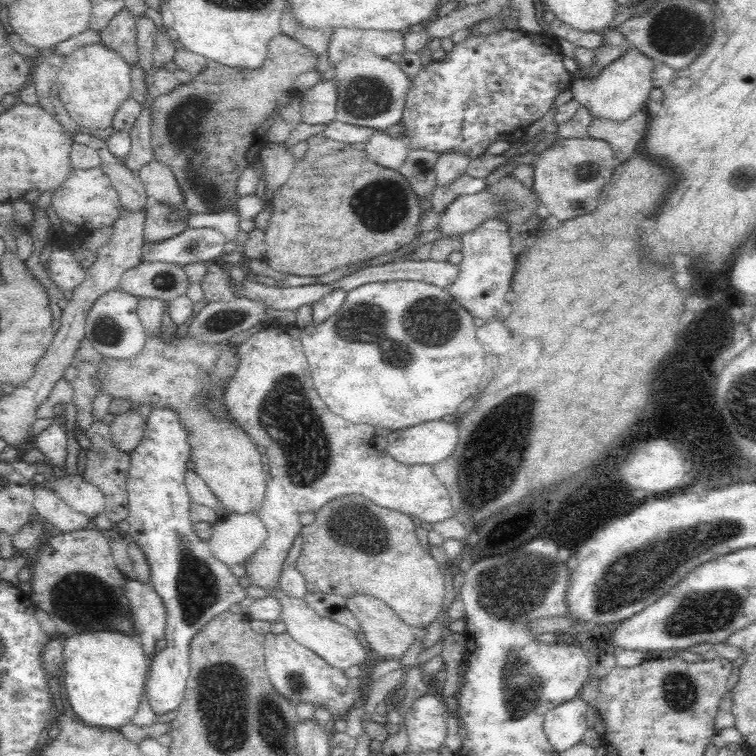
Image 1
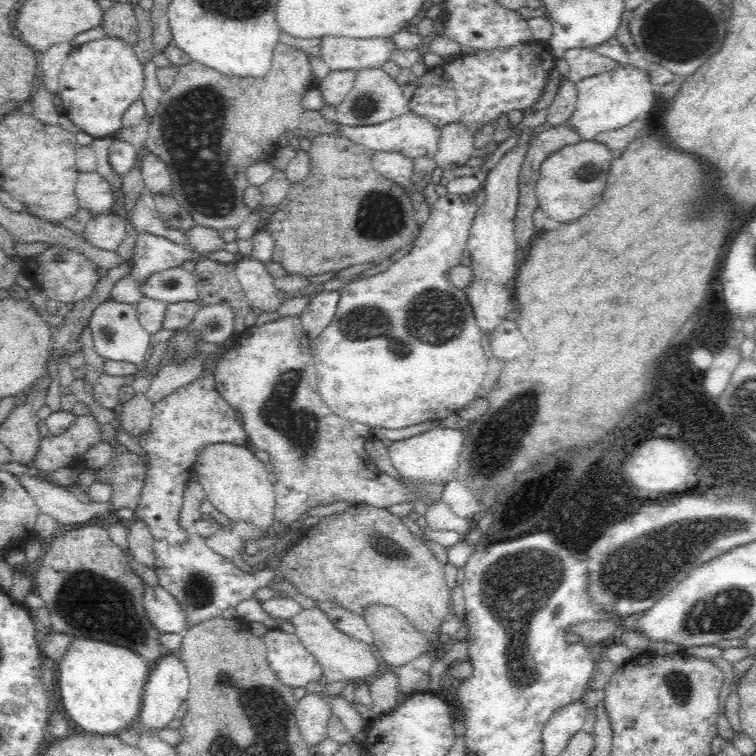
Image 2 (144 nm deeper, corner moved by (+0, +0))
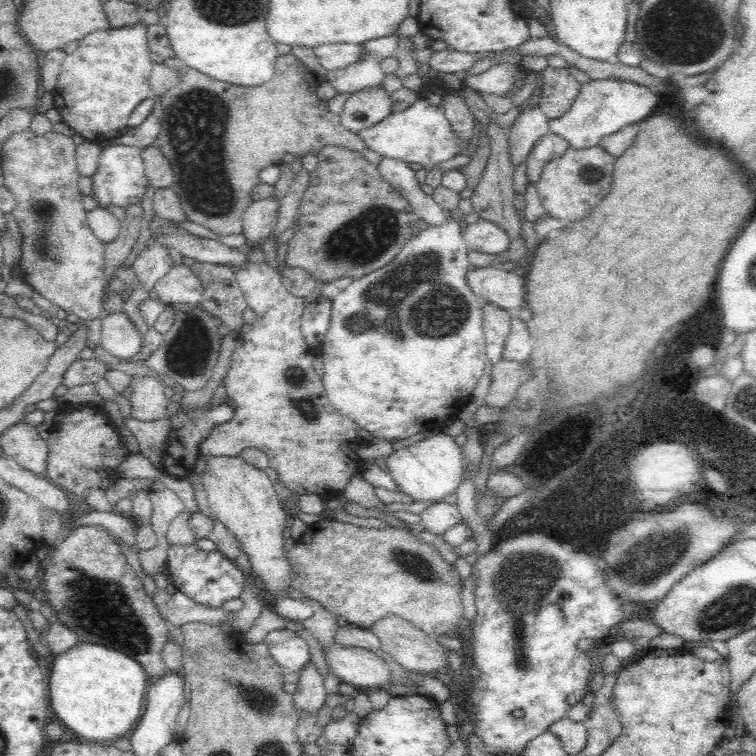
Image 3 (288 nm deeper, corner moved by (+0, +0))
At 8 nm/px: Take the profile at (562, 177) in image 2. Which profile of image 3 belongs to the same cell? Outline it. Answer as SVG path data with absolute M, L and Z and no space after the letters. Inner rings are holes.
M596 146L596 148L588 148L588 150L572 150L568 148L564 152L564 156L554 158L546 164L540 180L538 180L538 194L542 200L542 206L548 210L550 216L568 222L582 222L586 216L590 216L590 212L596 208L596 204L600 204L612 190L612 180L614 180L614 166L616 166L616 158L612 154L608 154L604 148ZM584 168L600 168L604 172L604 176L596 182L584 180L582 178L582 170Z

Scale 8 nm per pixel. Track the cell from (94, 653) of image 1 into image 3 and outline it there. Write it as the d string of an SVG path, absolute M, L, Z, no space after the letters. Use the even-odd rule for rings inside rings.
M86 644L70 648L56 656L46 684L50 704L66 730L72 730L86 742L106 742L130 736L142 716L144 694L150 680L140 662L106 648L102 644Z

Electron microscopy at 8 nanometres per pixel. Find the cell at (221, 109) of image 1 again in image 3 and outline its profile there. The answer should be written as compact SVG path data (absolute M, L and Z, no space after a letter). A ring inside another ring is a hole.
M292 54L278 56L276 74L270 82L260 84L260 88L242 88L236 84L226 84L214 80L194 68L182 66L178 70L178 84L160 100L164 106L164 120L160 136L154 146L170 160L176 182L172 190L178 194L186 220L210 228L218 238L244 234L244 212L254 202L252 192L260 186L260 172L268 166L280 166L286 154L304 158L308 154L316 156L324 146L338 146L350 152L362 152L366 142L356 132L350 132L340 124L340 116L332 114L328 102L318 98L318 78Z

